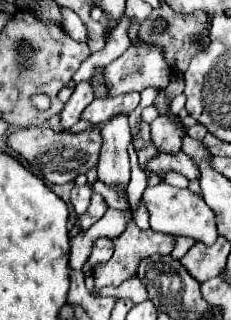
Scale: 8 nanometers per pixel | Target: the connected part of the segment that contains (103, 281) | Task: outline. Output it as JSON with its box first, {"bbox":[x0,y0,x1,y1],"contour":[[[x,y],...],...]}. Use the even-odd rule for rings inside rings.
{"bbox":[92,220,174,296],"contour":[[[130,220],[128,226],[126,226],[126,230],[118,238],[112,238],[112,242],[114,242],[114,254],[112,254],[112,258],[108,262],[96,266],[96,272],[94,272],[96,286],[92,290],[92,296],[98,296],[98,292],[104,286],[120,286],[124,280],[134,278],[136,272],[138,272],[138,266],[140,266],[140,262],[144,258],[148,258],[152,254],[170,254],[174,250],[174,236],[152,232],[152,228],[140,230],[134,220]]]}

